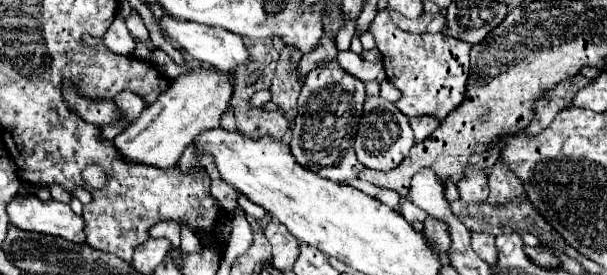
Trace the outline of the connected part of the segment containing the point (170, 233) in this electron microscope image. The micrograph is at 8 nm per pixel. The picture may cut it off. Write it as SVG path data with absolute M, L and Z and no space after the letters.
M163 221L157 223L149 231L150 236L158 238L158 236L171 240L171 244L174 245L174 249L178 249L180 245L180 227L173 221Z

